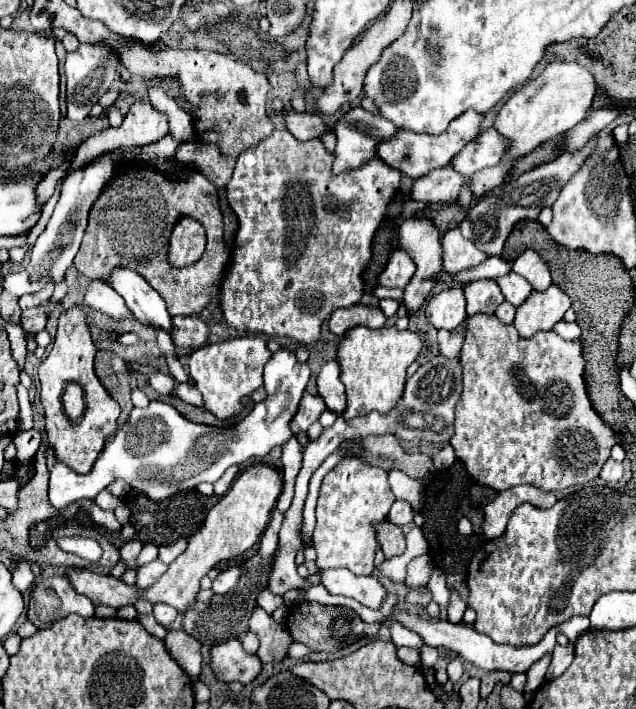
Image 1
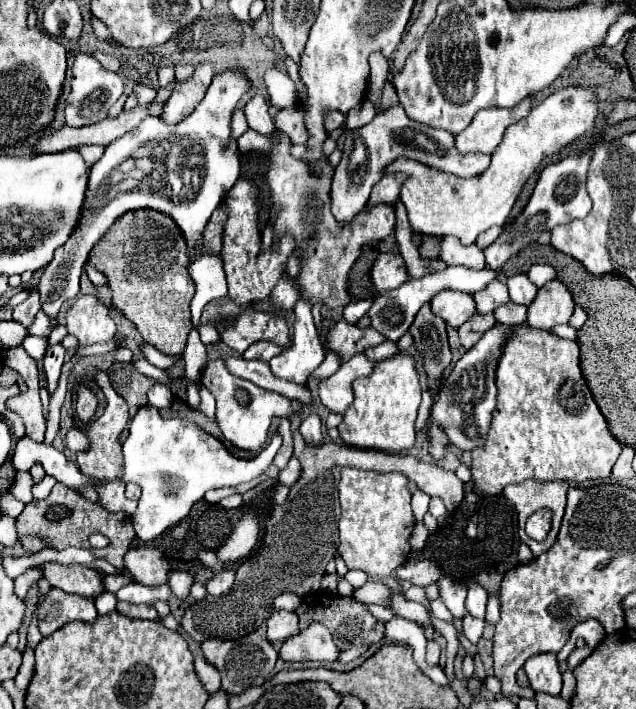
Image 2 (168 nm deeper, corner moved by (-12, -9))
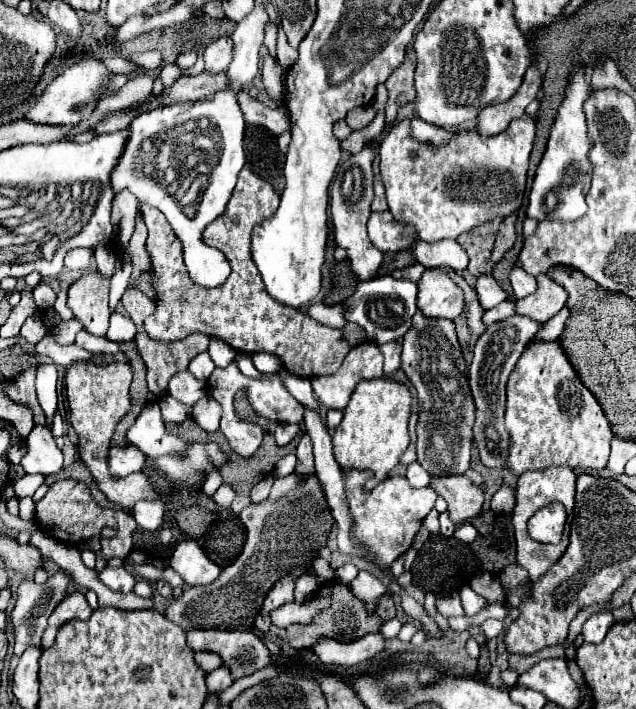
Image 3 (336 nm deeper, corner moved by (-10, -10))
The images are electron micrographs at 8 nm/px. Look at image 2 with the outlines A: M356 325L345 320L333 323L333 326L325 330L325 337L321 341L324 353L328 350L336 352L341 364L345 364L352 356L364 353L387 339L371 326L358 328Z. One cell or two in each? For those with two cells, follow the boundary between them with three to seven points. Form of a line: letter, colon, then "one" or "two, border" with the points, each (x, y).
A: one

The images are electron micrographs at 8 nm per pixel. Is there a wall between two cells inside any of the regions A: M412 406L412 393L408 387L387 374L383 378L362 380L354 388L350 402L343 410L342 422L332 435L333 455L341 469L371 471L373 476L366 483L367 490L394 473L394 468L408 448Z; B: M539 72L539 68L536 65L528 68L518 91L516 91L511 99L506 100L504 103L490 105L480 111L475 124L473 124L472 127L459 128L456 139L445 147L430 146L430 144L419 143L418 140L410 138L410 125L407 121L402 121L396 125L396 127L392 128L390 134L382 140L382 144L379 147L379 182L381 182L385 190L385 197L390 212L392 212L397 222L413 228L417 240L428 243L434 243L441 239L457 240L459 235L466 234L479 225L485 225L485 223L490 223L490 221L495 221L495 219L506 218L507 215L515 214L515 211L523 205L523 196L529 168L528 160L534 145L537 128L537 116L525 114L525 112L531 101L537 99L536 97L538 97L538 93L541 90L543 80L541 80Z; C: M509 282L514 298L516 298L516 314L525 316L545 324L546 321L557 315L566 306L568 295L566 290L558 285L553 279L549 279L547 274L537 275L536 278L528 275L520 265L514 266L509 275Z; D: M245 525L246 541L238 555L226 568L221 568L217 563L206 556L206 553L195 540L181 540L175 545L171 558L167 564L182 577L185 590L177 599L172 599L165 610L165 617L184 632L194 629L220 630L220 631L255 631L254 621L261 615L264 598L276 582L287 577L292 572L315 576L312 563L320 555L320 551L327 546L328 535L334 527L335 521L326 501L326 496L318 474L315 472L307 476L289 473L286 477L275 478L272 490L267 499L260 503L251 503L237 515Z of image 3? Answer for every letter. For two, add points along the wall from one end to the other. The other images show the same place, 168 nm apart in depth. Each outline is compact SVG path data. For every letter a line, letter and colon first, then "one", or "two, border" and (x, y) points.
A: one
B: two, border (525, 114), (514, 118), (501, 133), (493, 136), (479, 135), (472, 127)
C: two, border (536, 278), (535, 291), (517, 300)
D: two, border (223, 568), (220, 574), (208, 585), (185, 586)

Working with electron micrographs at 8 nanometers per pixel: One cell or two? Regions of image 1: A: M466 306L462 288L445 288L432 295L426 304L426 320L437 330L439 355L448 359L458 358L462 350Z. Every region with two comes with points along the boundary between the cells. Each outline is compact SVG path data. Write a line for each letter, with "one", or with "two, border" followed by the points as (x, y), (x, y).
A: two, border (462, 324), (452, 330), (437, 330)

